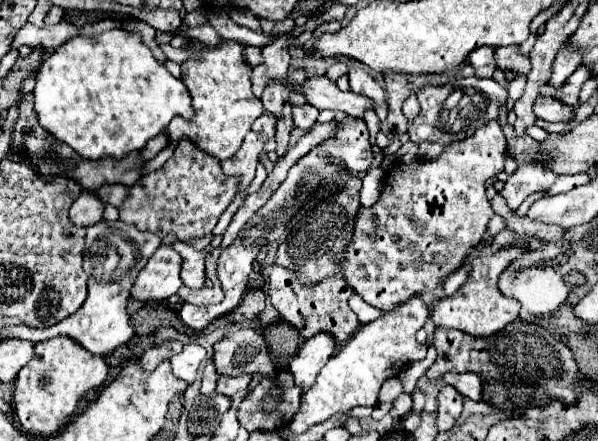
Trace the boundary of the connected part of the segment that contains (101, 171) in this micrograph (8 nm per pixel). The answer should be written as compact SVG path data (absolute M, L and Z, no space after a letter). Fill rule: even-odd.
M25 140L29 162L35 164L35 168L45 176L67 176L71 180L77 180L85 190L99 190L103 184L123 184L123 186L133 186L141 176L143 176L143 166L145 160L141 152L131 152L125 158L99 158L99 160L87 160L75 154L67 144L59 140Z

